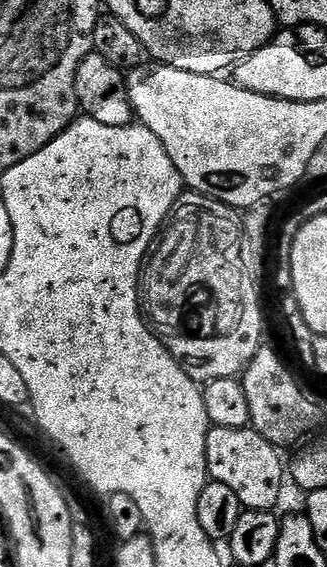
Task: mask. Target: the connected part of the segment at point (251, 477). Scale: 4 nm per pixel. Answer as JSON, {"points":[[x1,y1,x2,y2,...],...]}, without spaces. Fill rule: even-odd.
{"points":[[212,426,207,431,207,441,205,442,205,458,207,459,207,475,212,481,221,486,229,486,229,490,233,490,233,494,237,494,237,498,243,503,244,509,248,512,270,512,278,509,279,499,283,496,283,480,285,484,285,460,282,460,280,449,271,444,265,438,261,438,261,434,257,434,254,428,248,426,245,428,216,428]]}

